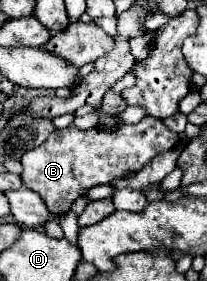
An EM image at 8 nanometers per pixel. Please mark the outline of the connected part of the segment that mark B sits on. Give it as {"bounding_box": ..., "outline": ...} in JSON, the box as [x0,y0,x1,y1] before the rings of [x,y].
{"bounding_box":[21,117,179,215],"outline":[[[145,117],[143,121],[139,121],[135,125],[121,125],[117,131],[105,131],[99,127],[81,131],[81,129],[69,125],[65,129],[55,129],[43,145],[35,147],[33,151],[27,151],[21,157],[21,163],[23,163],[21,179],[23,179],[25,187],[29,187],[31,191],[41,195],[41,199],[45,201],[47,209],[53,211],[53,215],[63,215],[71,209],[73,201],[81,195],[87,195],[87,191],[91,187],[101,185],[101,183],[113,183],[115,179],[125,179],[127,173],[139,173],[155,155],[169,151],[177,143],[179,143],[179,135],[175,135],[173,131],[167,131],[163,121],[159,121],[155,117]]]}

